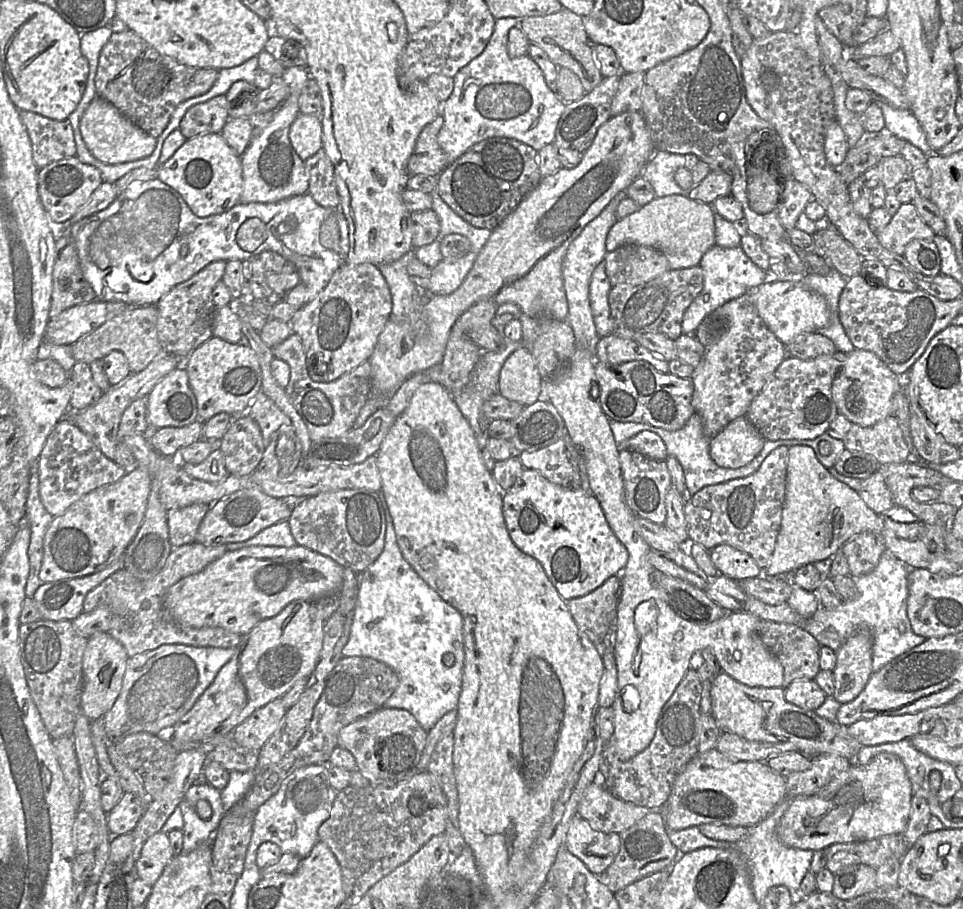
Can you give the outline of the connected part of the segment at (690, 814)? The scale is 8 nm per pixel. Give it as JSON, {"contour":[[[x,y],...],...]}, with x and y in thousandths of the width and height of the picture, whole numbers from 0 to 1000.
{"contour":[[[745,824],[725,828],[703,855],[693,883],[691,906],[698,913],[746,906],[781,910],[795,901],[816,876],[816,856],[806,850],[795,838],[760,837]]]}

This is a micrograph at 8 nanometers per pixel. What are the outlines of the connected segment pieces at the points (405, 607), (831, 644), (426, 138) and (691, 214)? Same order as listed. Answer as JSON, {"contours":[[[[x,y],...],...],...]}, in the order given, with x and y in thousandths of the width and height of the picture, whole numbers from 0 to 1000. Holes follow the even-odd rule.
{"contours":[[[[393,541],[395,551],[399,559],[401,570],[401,585],[399,603],[395,612],[377,629],[373,631],[372,655],[368,670],[367,683],[363,692],[362,703],[356,713],[356,723],[383,723],[396,727],[409,736],[414,744],[414,755],[408,765],[400,772],[399,778],[408,780],[420,780],[425,782],[441,803],[448,803],[453,795],[465,783],[475,779],[480,757],[480,740],[482,733],[482,703],[481,703],[481,679],[471,668],[463,663],[424,620],[420,615],[411,594],[408,572],[403,560],[399,542]]],[[[919,606],[906,629],[885,635],[892,651],[889,659],[879,660],[868,670],[852,666],[842,679],[832,685],[832,691],[841,696],[853,711],[859,711],[867,717],[891,692],[901,691],[907,700],[906,738],[914,737],[928,724],[962,705],[962,702],[947,694],[942,677],[944,627],[938,618]],[[934,686],[940,688],[938,696],[933,694]]],[[[457,124],[435,147],[423,180],[423,188],[426,193],[456,194],[467,179],[454,153],[460,136],[461,131]]],[[[707,215],[680,217],[634,250],[629,262],[629,275],[638,276],[649,268],[664,268],[685,276],[698,297],[726,292],[731,279],[742,270],[741,231],[734,223]]]]}

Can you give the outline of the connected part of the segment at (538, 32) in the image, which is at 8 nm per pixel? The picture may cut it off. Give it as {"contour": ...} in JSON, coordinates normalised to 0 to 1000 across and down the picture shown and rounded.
{"contour":[[[584,10],[567,18],[543,20],[539,22],[539,29],[548,44],[564,54],[579,75],[588,75],[598,81],[607,101],[611,102],[617,99],[627,85],[618,65],[616,50],[609,37],[605,20],[589,10]]]}

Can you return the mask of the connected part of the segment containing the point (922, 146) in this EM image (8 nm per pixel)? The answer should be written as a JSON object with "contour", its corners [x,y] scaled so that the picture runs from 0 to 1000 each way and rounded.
{"contour":[[[912,111],[908,113],[916,121],[920,145],[943,155],[963,171],[971,168],[964,160],[955,135],[945,121],[930,120]]]}

